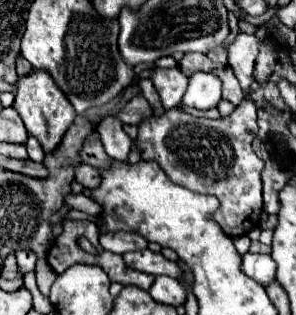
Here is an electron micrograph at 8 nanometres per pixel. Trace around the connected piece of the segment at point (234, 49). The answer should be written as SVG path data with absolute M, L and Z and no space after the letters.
M238 33L234 43L226 47L228 51L228 65L232 67L236 79L240 81L240 87L250 93L250 85L254 83L254 61L258 55L258 49L262 43L258 43L260 39L256 35L246 35L246 33Z

